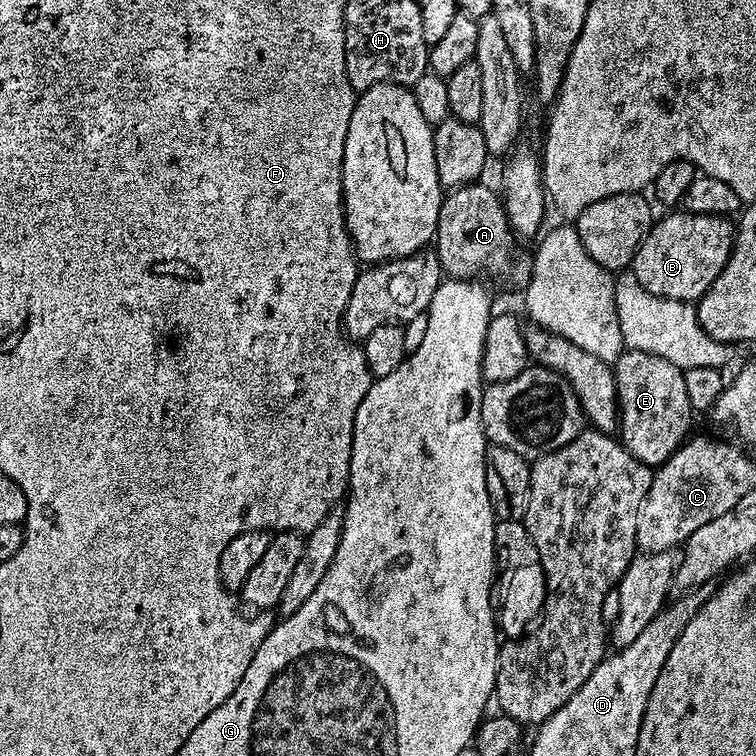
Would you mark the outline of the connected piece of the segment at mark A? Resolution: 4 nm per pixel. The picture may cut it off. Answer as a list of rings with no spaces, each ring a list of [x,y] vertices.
[[[484,182],[464,184],[461,188],[453,188],[441,199],[438,210],[438,226],[434,251],[440,271],[445,277],[453,280],[471,280],[479,277],[479,272],[484,276],[501,276],[508,284],[526,286],[531,281],[532,263],[529,253],[516,252],[517,237],[512,231],[512,224],[504,213],[504,202],[499,191],[487,188]]]

